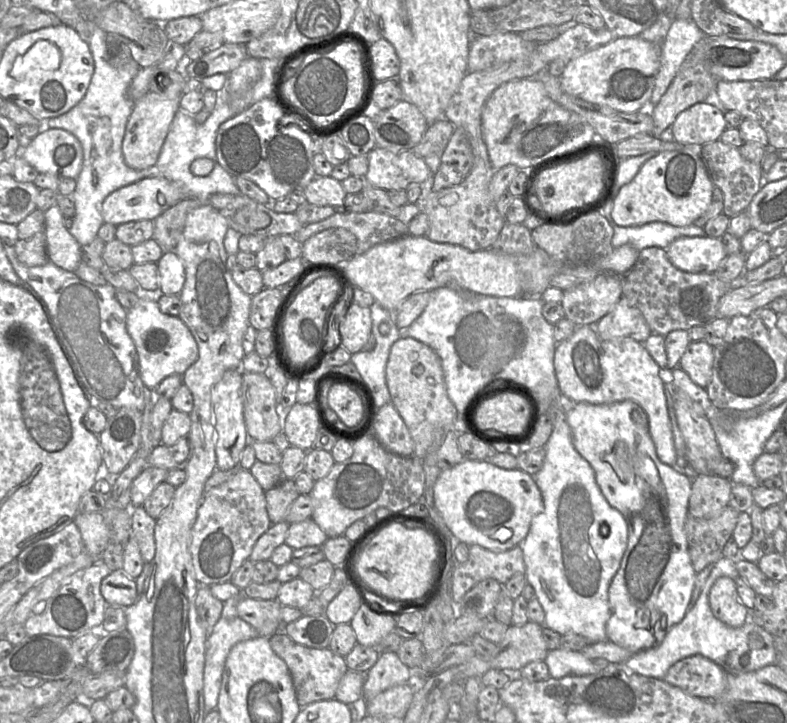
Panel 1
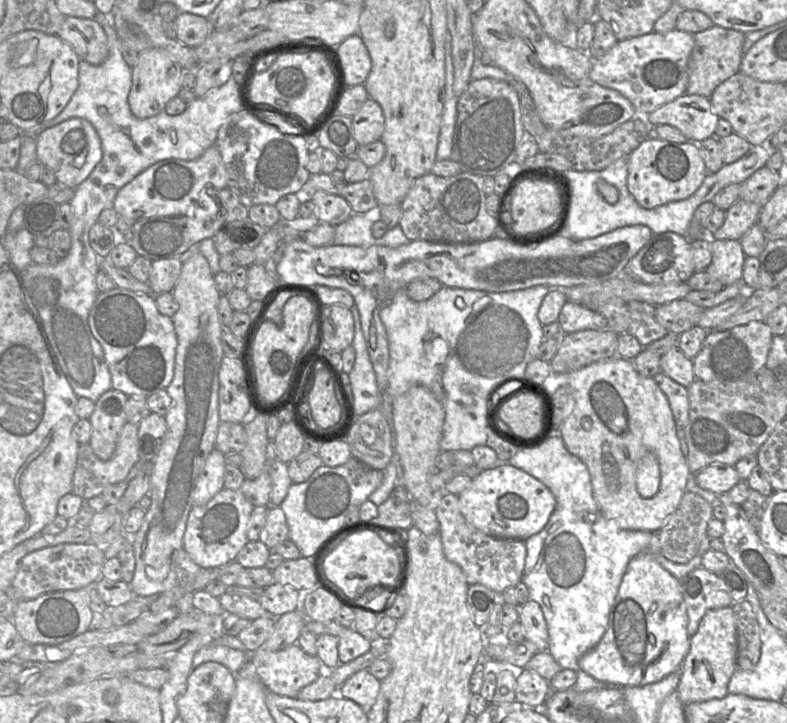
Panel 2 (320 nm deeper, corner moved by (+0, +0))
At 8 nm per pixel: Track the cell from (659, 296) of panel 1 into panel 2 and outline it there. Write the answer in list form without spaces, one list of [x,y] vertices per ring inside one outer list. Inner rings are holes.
[[[637,300],[627,303],[630,312],[628,333],[636,337],[643,347],[665,337],[669,333],[656,320],[657,306]]]

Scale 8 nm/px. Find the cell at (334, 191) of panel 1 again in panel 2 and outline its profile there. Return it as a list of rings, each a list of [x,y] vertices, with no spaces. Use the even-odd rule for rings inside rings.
[[[317,190],[312,194],[314,215],[319,223],[339,225],[353,213],[349,203],[341,196]]]

